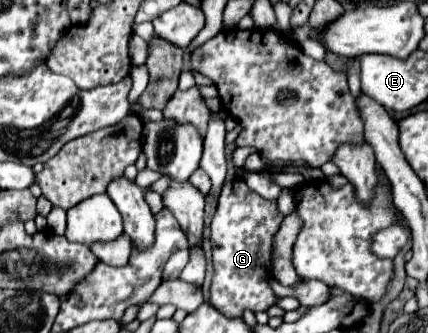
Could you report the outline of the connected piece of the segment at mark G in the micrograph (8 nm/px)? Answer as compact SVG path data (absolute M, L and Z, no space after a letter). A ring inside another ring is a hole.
M230 179L224 183L222 193L218 197L218 207L216 213L212 217L212 225L210 225L210 243L212 243L212 257L214 257L214 279L212 279L212 295L210 295L210 303L226 317L242 317L244 309L250 311L266 311L276 295L274 291L268 287L266 279L270 277L270 269L268 269L268 257L272 251L272 233L276 233L276 229L280 227L282 217L276 211L276 203L274 201L264 201L262 197L256 197L256 193L252 193L246 185L244 179Z

